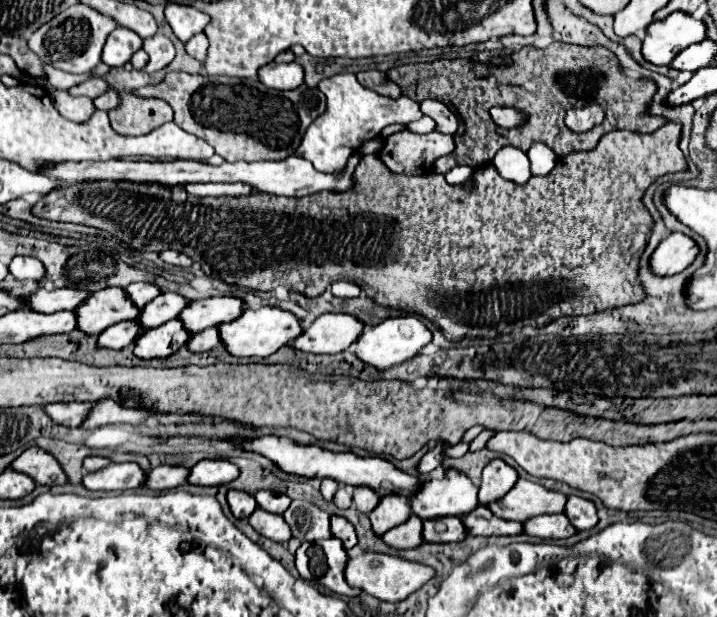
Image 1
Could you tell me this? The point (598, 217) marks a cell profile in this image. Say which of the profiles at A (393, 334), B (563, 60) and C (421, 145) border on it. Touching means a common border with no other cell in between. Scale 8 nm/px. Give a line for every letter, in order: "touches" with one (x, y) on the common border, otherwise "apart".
A: touches (417, 316)
B: touches (608, 132)
C: touches (398, 172)

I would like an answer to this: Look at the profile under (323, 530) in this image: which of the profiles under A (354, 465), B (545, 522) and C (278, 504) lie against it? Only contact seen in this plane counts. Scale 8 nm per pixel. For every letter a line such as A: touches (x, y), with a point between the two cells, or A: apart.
A: apart
B: apart
C: touches (287, 507)

